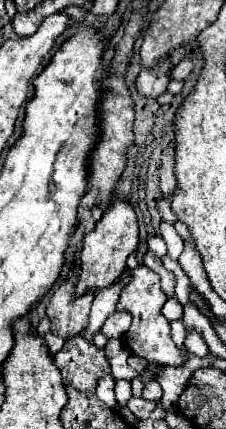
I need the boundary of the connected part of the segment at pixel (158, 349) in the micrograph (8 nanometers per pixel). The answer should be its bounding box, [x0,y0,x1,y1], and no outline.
[118,265,184,366]

